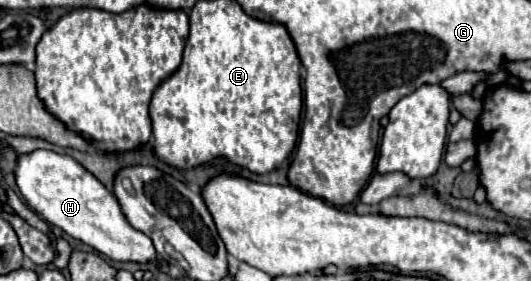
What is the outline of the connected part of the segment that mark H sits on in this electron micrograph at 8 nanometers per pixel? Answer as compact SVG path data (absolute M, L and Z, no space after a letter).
M38 149L30 155L20 155L16 159L16 183L28 205L42 219L60 227L70 237L90 245L98 253L114 261L132 261L142 265L166 263L154 251L152 239L128 223L114 193L108 191L74 157L44 149Z

